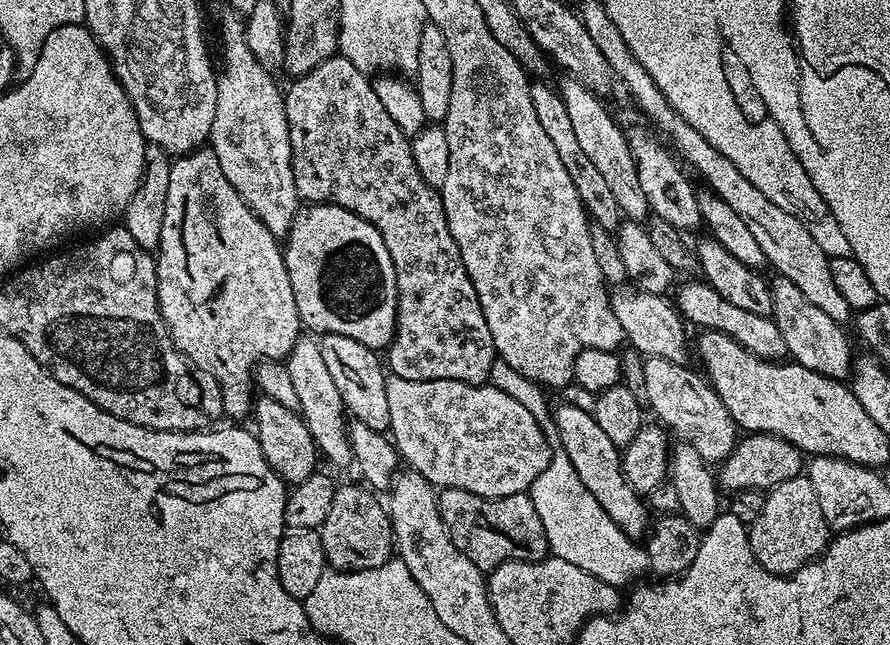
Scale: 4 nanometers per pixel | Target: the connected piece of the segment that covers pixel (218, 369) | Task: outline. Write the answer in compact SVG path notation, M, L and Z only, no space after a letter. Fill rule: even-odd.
M201 146L194 152L185 152L184 155L175 157L172 160L170 170L170 190L166 194L166 214L162 218L162 234L160 235L160 246L155 253L156 258L156 301L160 307L160 317L164 320L164 325L168 328L170 338L174 346L185 358L190 361L193 369L205 372L208 376L216 379L216 384L220 387L220 396L224 399L224 412L228 416L246 417L253 411L254 405L254 373L258 365L265 358L273 361L283 361L284 356L292 352L292 347L296 344L296 339L302 333L300 315L294 302L294 290L290 287L290 274L286 270L284 253L278 238L262 226L262 222L242 202L238 190L230 186L226 174L222 174L222 166L218 166L218 158L212 153L211 147Z

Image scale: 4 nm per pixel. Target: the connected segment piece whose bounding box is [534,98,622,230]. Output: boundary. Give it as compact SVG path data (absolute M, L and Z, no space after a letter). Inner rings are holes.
M534 99L534 114L538 114L538 123L542 125L542 131L550 138L550 142L554 142L554 150L558 150L558 159L562 161L562 166L566 166L566 174L570 174L570 182L574 182L574 190L578 190L578 198L584 204L589 221L600 230L619 228L622 223L622 213L618 202L614 198L614 193L610 191L610 185L602 179L601 172L595 168L594 162L590 162L590 158L582 151L578 137L574 135L570 114L566 114L563 99Z

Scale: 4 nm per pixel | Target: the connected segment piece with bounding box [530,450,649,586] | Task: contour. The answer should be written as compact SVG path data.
M562 450L553 455L548 468L542 470L542 474L532 484L530 495L534 502L534 510L538 510L538 518L542 518L542 526L546 526L546 538L551 555L566 562L574 562L574 566L582 566L586 574L594 574L594 578L602 578L602 582L617 586L625 586L624 584L628 583L631 585L636 582L631 580L636 580L643 572L649 571L647 551L637 541L631 540L616 525L614 518L610 518L610 514L606 514L602 506L598 506L598 498L594 498L594 494L590 494L586 486L582 486L582 478L578 478L574 466Z

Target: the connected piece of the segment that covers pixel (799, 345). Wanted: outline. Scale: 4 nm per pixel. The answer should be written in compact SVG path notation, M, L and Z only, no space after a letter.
M779 274L773 277L770 280L771 320L776 323L778 330L782 330L782 339L786 342L788 356L795 363L806 366L806 370L814 370L831 380L847 381L854 363L854 355L852 356L851 350L848 349L848 340L840 329L843 327L832 320L830 314L818 310L814 302L806 302L806 298L802 298L798 286L794 286L790 278Z

